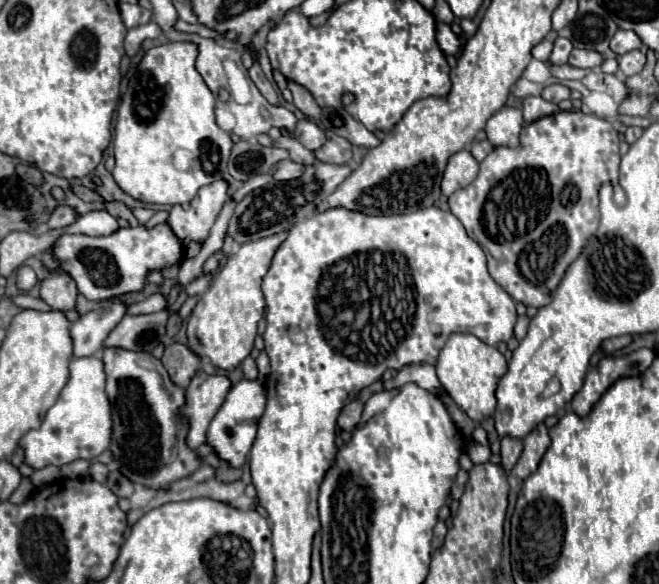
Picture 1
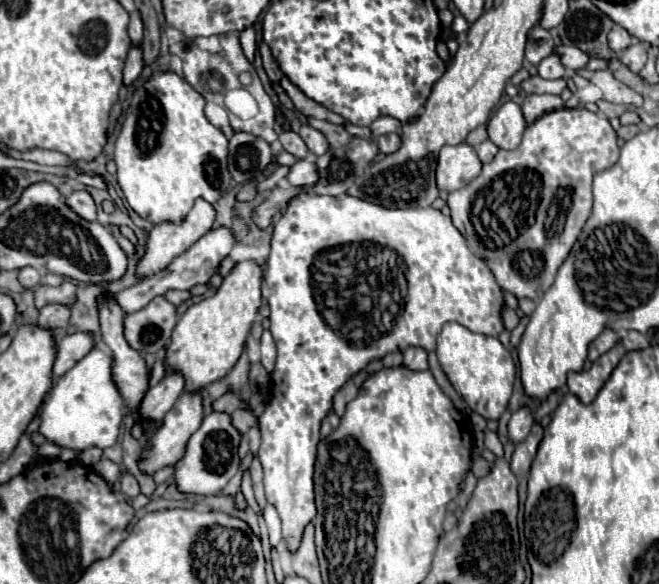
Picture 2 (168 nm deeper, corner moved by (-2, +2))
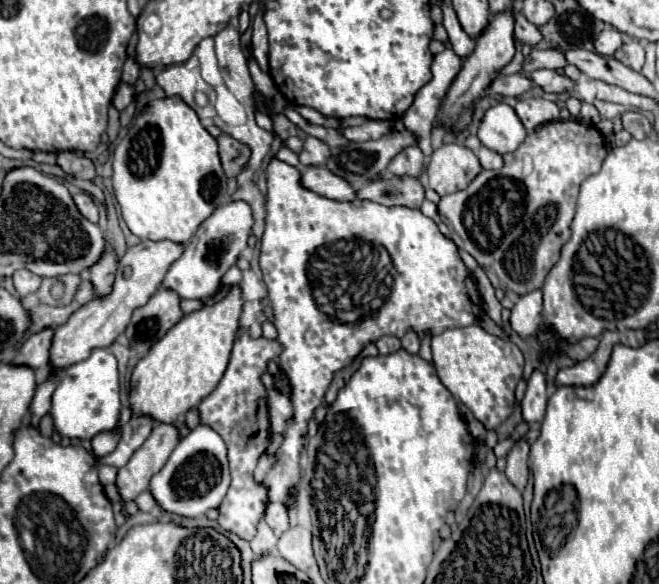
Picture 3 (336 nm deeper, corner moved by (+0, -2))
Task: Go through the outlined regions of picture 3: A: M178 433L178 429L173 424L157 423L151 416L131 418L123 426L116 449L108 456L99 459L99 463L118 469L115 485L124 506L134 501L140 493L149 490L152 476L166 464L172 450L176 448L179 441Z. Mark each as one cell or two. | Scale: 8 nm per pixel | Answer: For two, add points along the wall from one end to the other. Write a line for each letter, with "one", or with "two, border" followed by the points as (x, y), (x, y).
A: two, border (156, 422), (144, 441), (118, 469)

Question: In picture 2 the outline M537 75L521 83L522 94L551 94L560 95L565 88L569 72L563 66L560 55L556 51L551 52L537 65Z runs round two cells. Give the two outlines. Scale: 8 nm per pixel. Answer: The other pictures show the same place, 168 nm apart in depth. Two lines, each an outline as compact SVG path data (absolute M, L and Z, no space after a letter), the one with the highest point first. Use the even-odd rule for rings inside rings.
M556 51L551 52L549 56L544 58L537 65L537 76L540 76L544 79L565 79L568 78L569 72L563 66L560 55Z
M531 76L529 79L521 83L520 90L524 91L522 94L551 94L560 95L565 88L567 88L566 82L568 78L565 79L544 79L540 76Z

